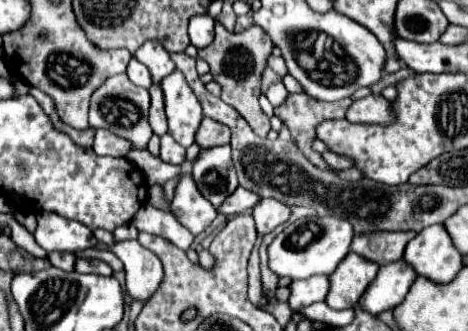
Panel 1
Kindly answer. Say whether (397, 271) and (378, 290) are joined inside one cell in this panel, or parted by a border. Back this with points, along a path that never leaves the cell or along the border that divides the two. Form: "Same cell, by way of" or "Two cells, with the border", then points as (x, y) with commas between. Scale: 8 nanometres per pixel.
Same cell, by way of (389, 282)

